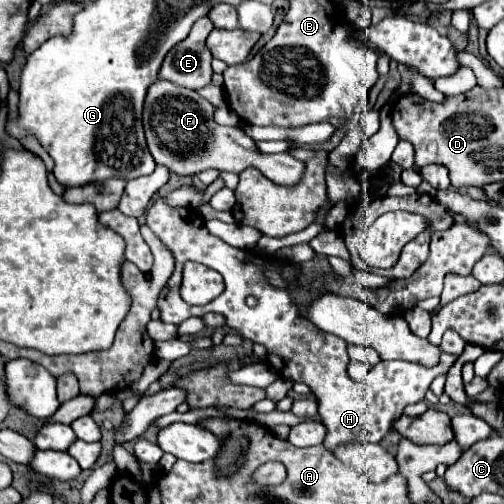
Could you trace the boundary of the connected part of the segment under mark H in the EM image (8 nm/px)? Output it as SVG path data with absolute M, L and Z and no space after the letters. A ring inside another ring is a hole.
M158 198L148 208L146 224L176 260L176 268L158 296L160 320L178 326L192 316L204 316L208 312L224 314L232 330L252 342L260 342L266 348L268 364L278 370L280 378L304 382L310 386L318 402L320 422L328 430L324 446L330 452L348 442L380 442L394 428L394 422L402 416L402 410L408 404L422 402L430 382L438 374L446 374L456 360L456 356L452 354L442 354L440 364L434 368L424 368L402 360L378 362L374 368L370 368L368 378L364 382L354 382L346 372L350 362L348 344L342 342L338 336L326 334L314 324L310 324L308 304L296 302L296 294L302 286L300 274L294 276L294 282L288 288L270 286L268 278L264 278L262 266L258 262L246 262L248 258L244 258L244 250L222 242L218 236L212 236L194 210L182 206L172 208L166 204L166 198ZM186 260L200 262L222 274L226 288L210 304L192 306L180 296L180 276ZM246 296L256 296L258 306L250 308L244 302Z

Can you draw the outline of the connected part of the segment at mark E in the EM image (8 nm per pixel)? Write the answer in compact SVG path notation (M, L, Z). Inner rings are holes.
M200 18L186 40L178 42L164 58L158 72L160 78L166 78L178 86L198 90L210 84L212 78L212 54L206 48L206 38L212 32L210 18Z

